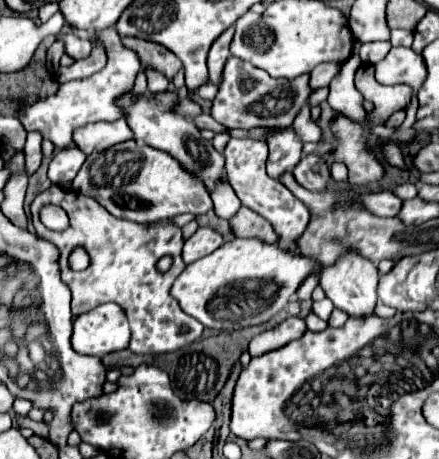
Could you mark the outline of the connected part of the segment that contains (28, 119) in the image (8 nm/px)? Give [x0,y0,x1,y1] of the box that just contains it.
[18,28,142,148]

